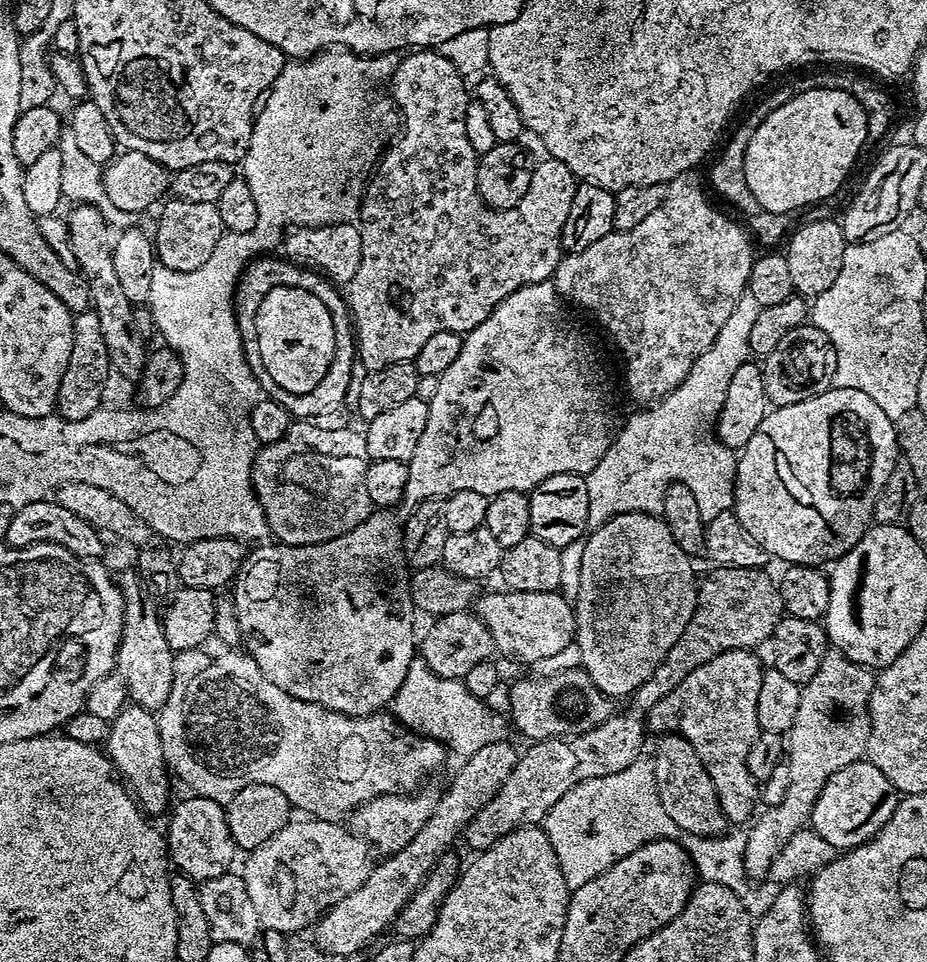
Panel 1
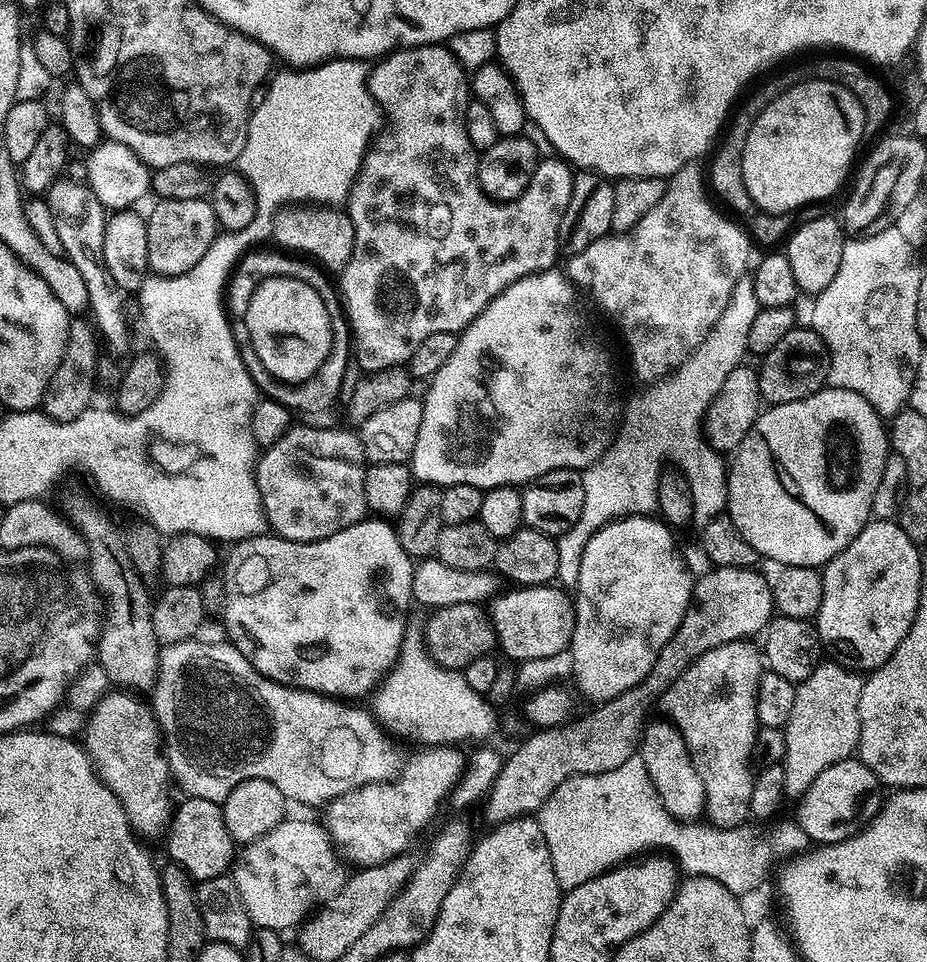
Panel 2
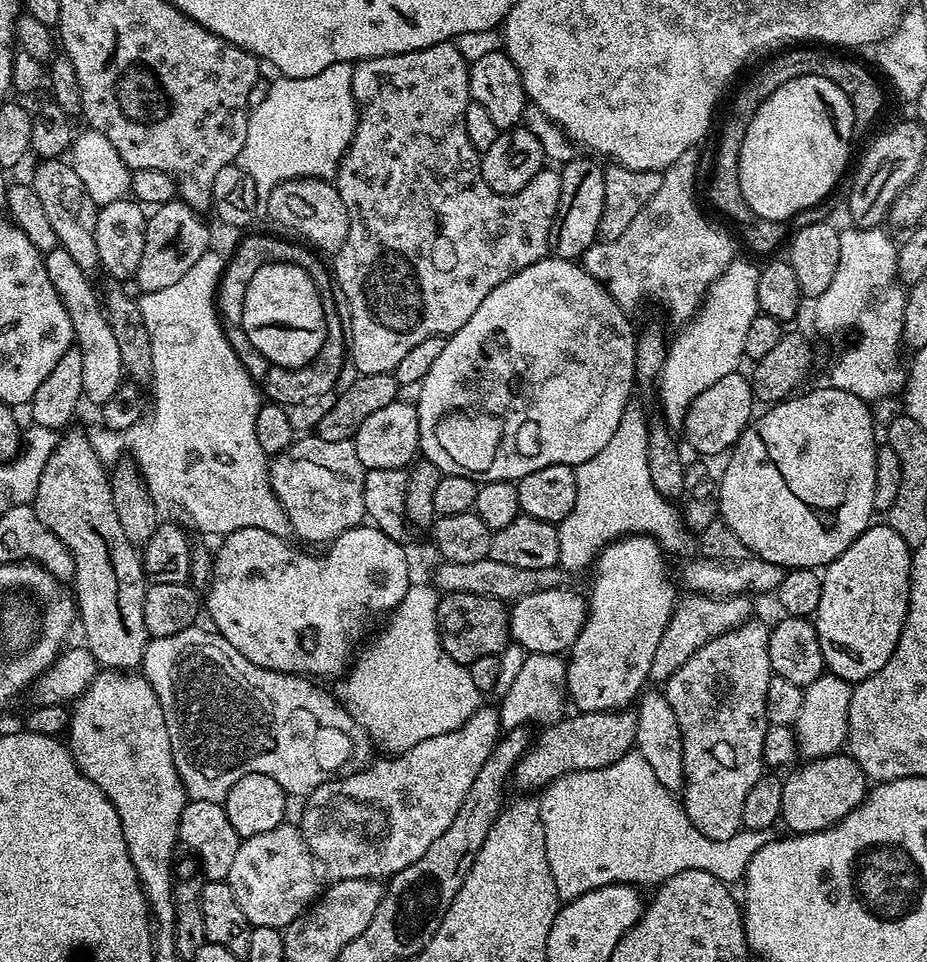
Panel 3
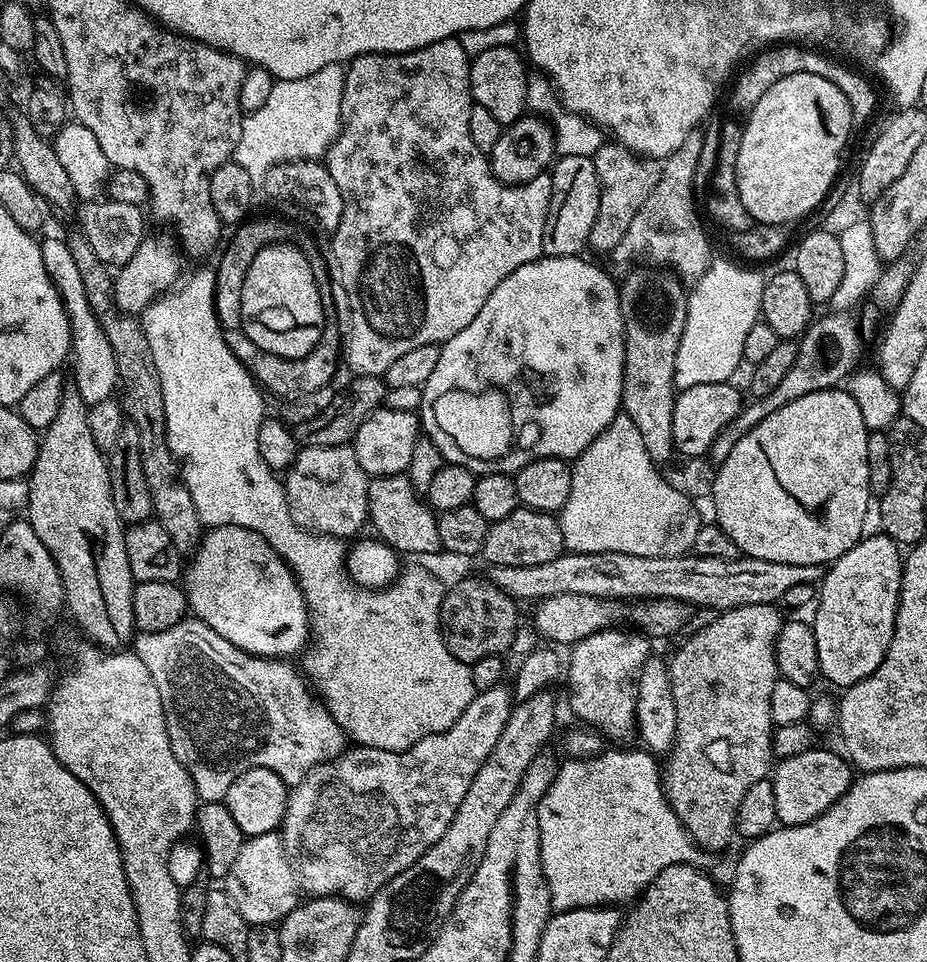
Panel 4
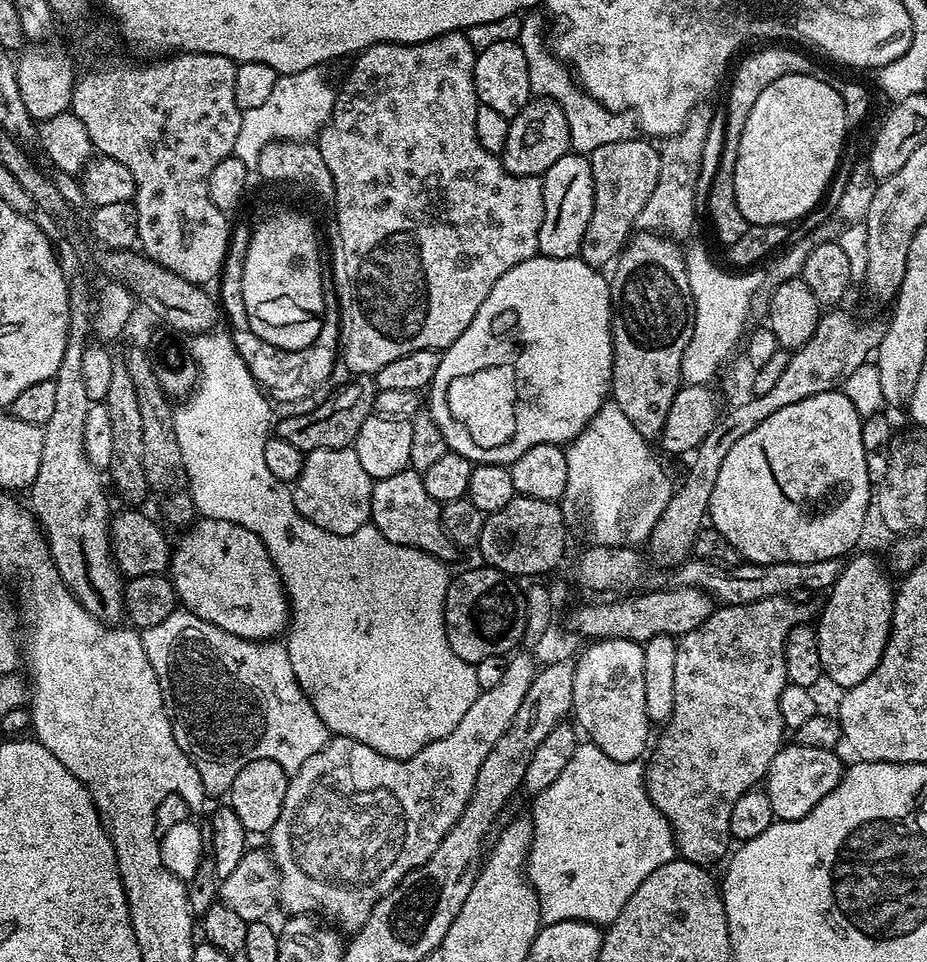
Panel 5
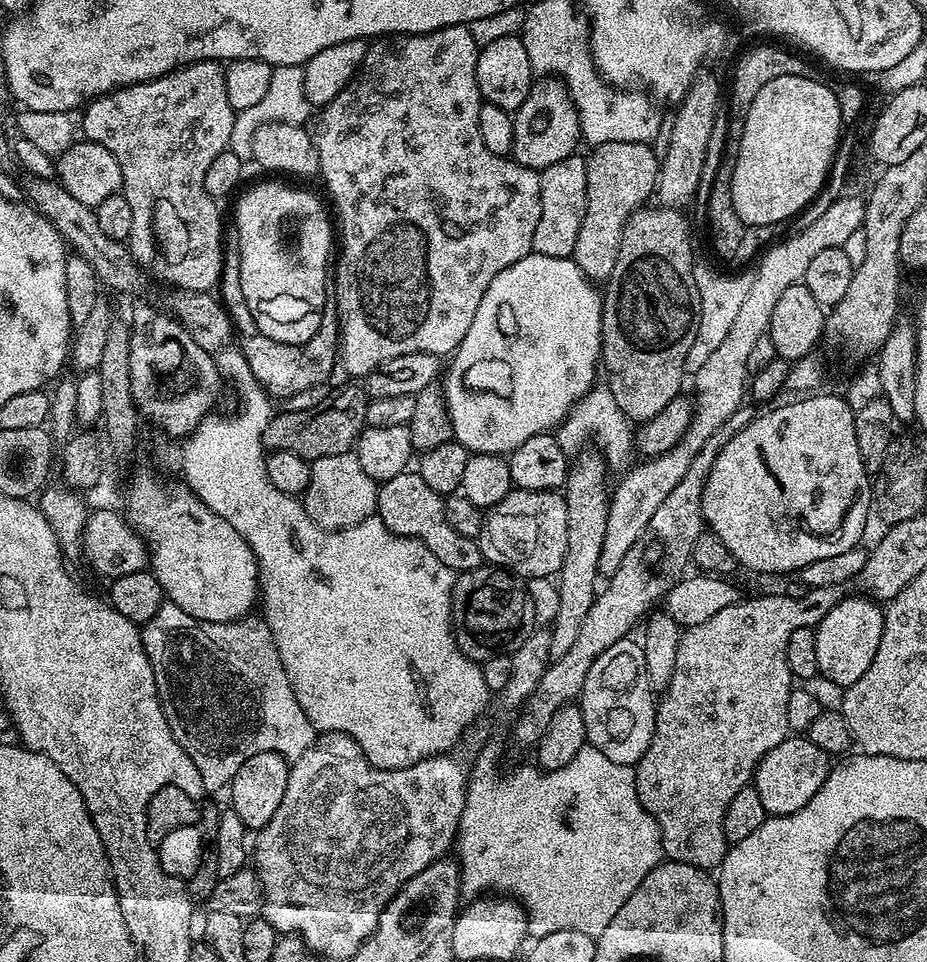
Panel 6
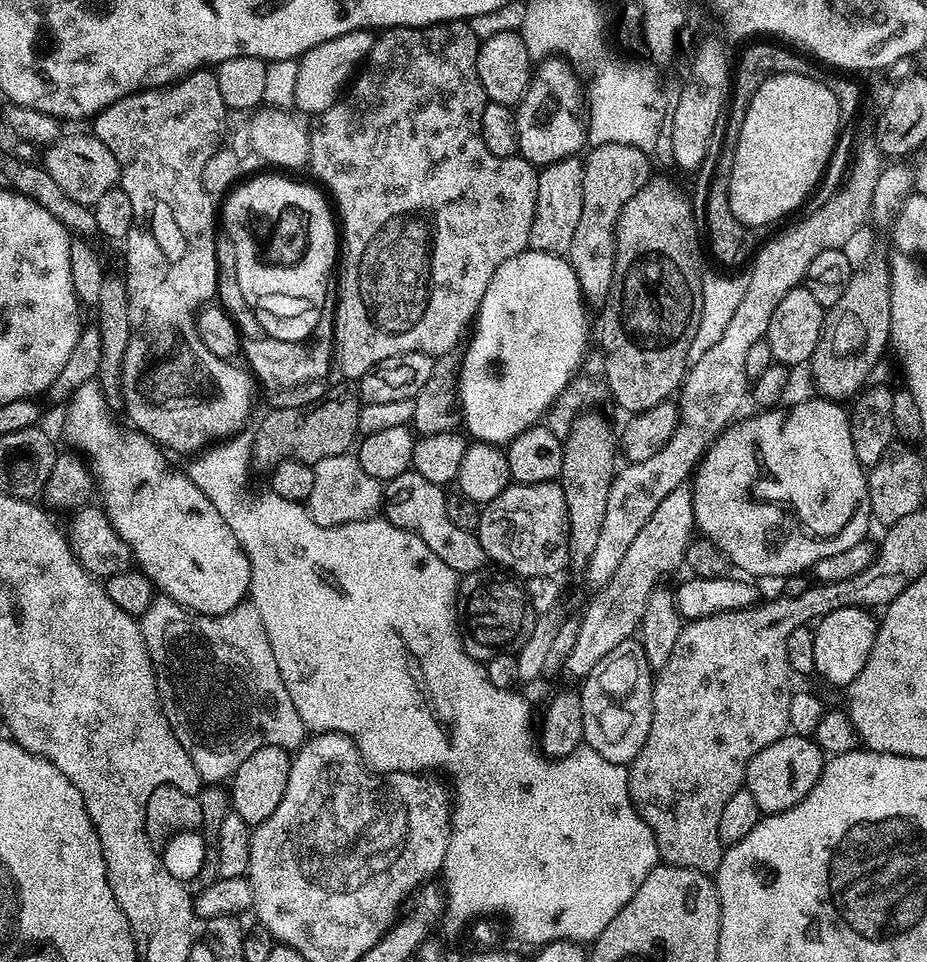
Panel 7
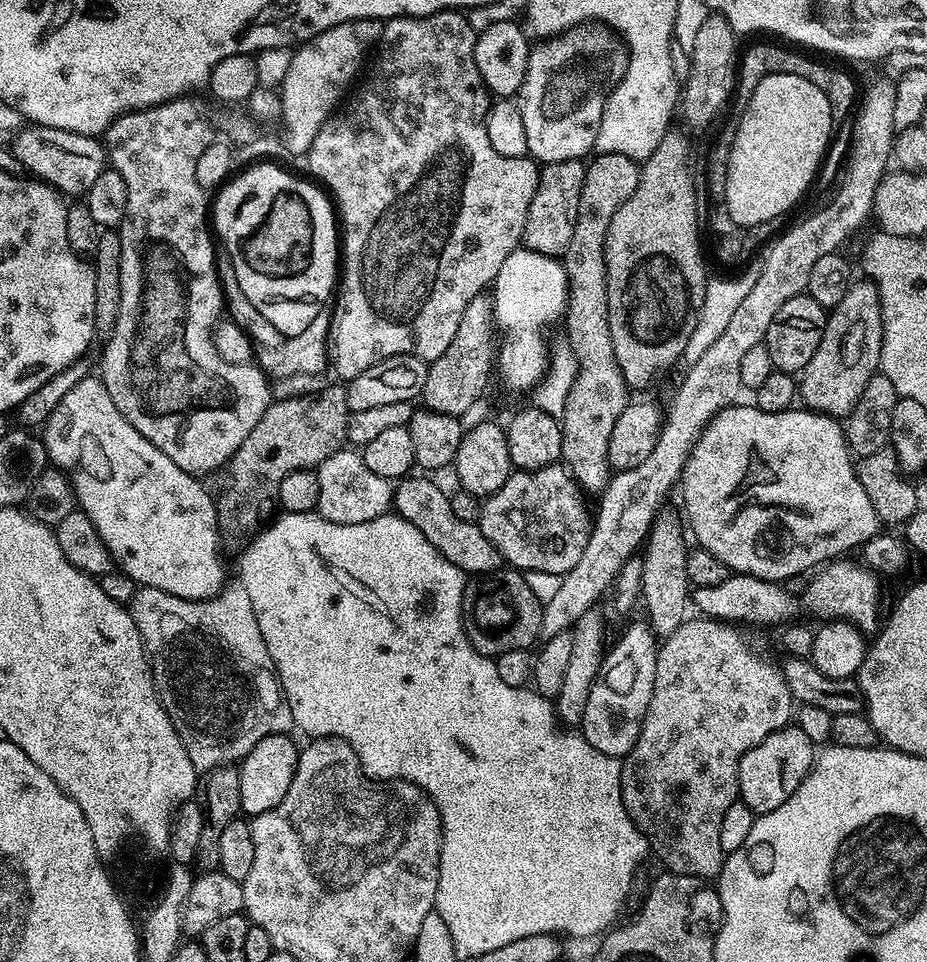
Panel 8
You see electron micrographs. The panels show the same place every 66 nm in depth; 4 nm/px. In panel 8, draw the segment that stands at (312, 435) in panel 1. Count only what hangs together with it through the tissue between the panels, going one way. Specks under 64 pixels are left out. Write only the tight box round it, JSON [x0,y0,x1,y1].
[315,450,393,524]

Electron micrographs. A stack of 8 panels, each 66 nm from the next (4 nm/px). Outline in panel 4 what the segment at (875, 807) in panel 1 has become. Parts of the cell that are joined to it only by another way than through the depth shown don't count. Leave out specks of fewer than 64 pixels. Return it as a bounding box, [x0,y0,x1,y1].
[770,746,854,828]

